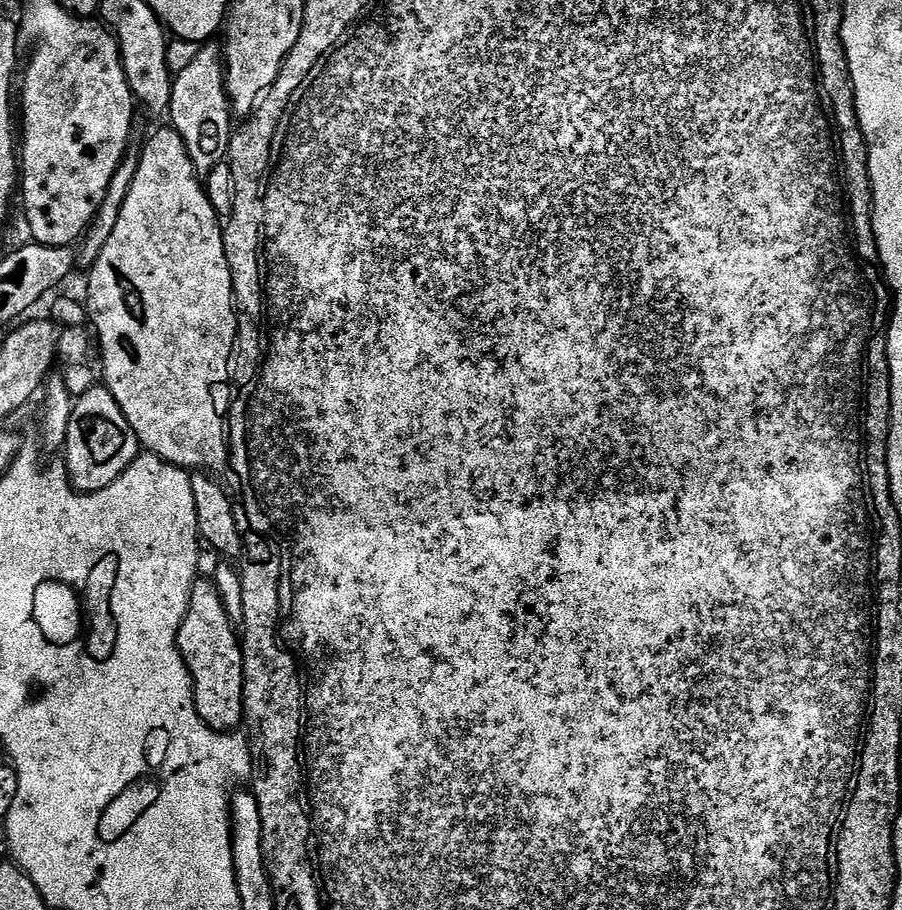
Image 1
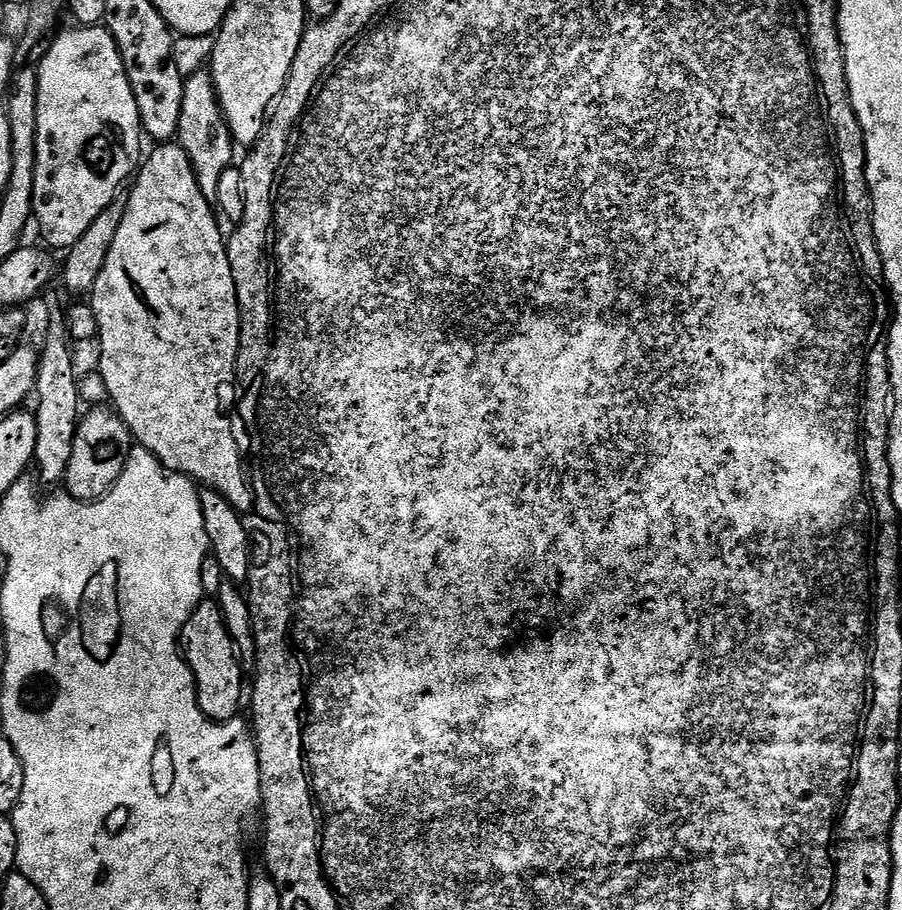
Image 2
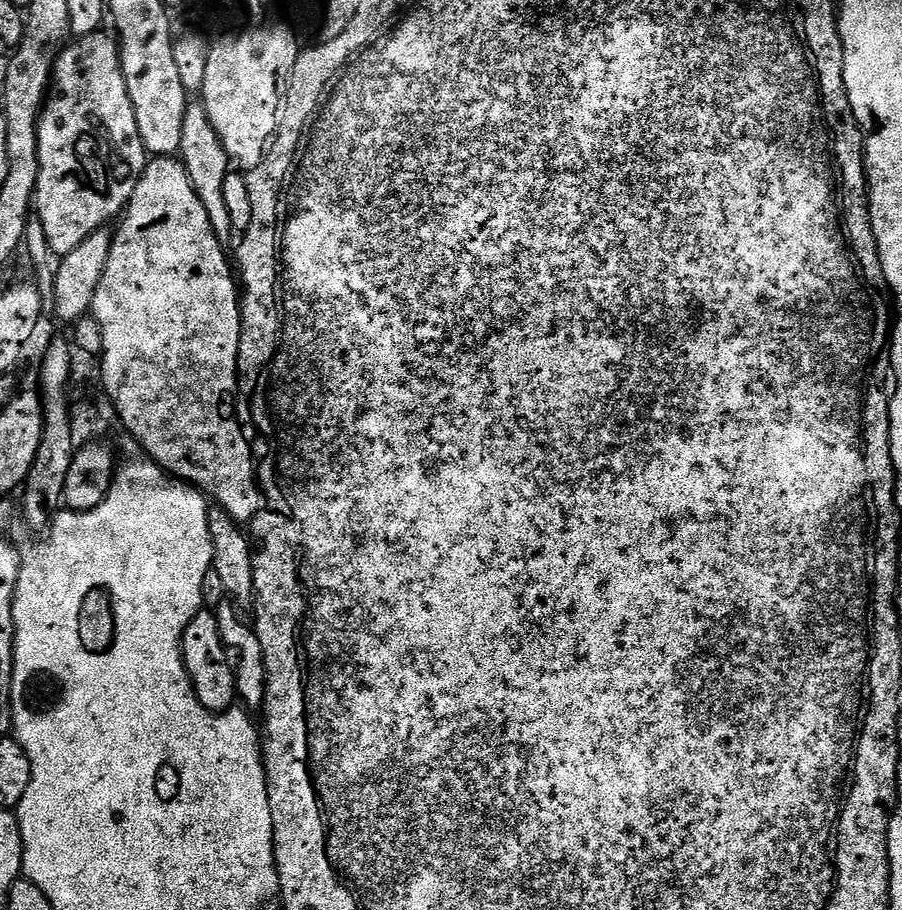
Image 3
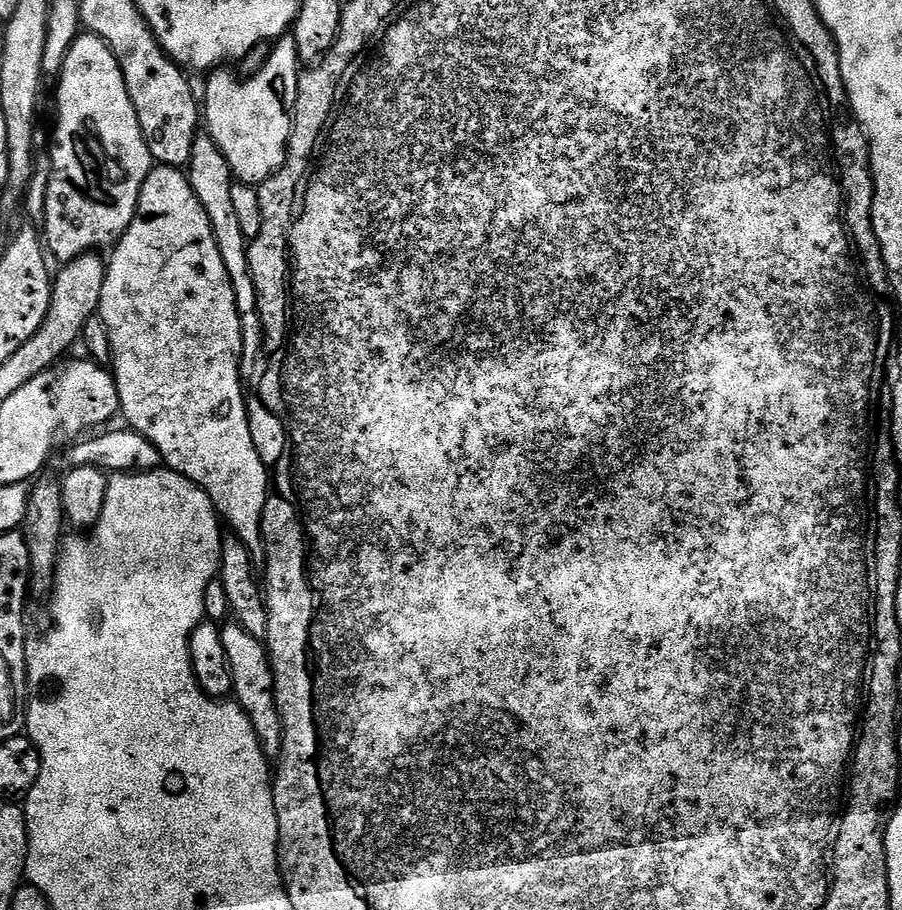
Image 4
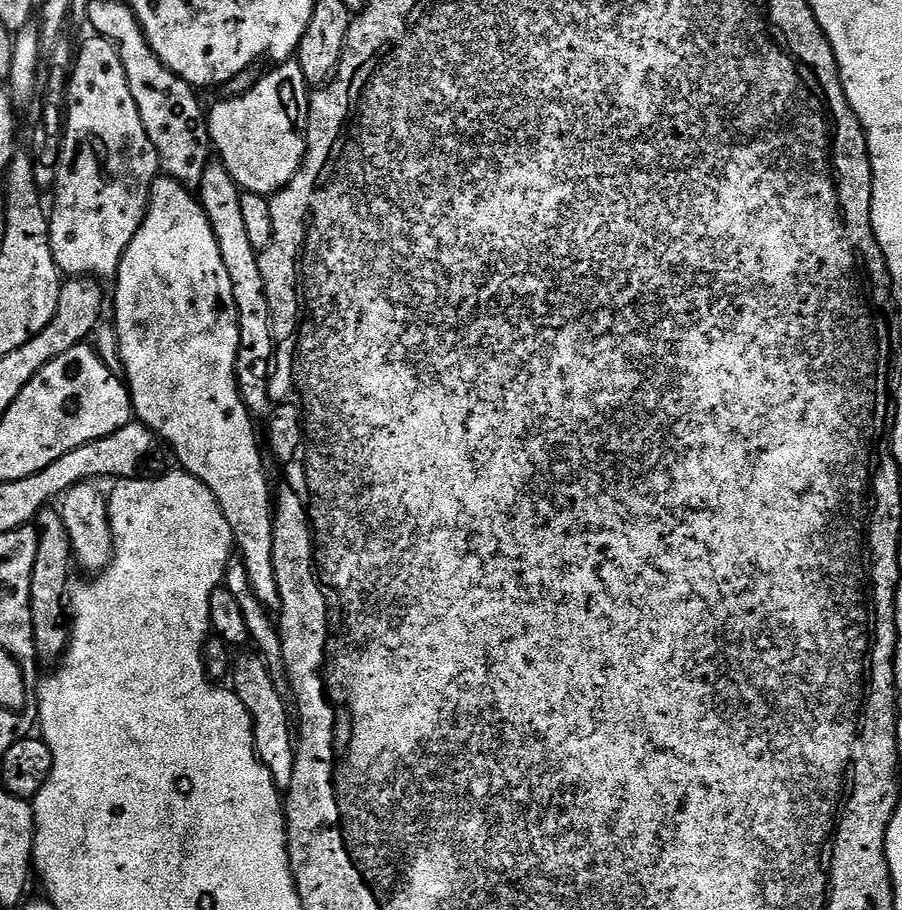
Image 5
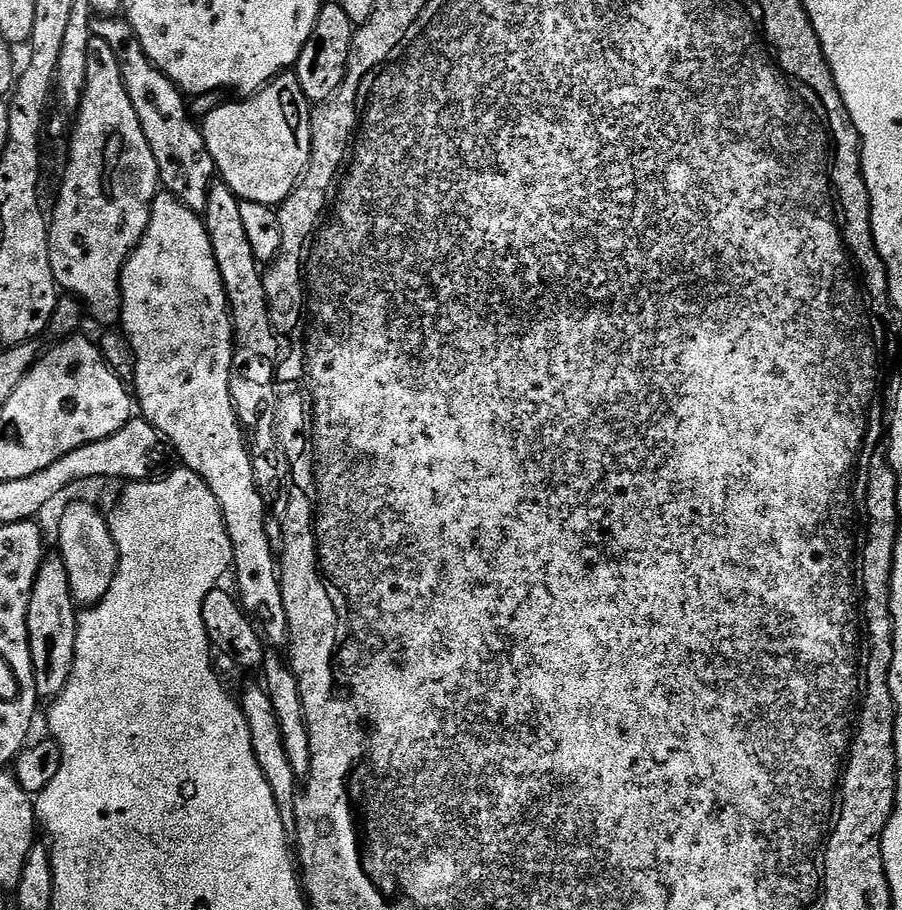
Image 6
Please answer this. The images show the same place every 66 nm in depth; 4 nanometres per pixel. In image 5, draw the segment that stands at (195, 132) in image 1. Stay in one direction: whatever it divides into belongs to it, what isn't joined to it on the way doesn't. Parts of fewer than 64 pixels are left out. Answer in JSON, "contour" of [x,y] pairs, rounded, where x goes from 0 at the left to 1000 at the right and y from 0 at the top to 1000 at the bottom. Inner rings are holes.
{"contour":[[[232,182],[220,203],[220,219],[226,227],[228,240],[237,253],[251,301],[259,314],[259,332],[264,341],[266,355],[266,388],[262,395],[262,420],[266,424],[266,436],[271,438],[276,454],[287,459],[299,453],[297,423],[299,421],[299,401],[304,396],[304,375],[302,373],[302,353],[297,346],[297,333],[293,323],[293,311],[288,301],[286,277],[279,273],[273,247],[268,240],[266,208],[255,196],[247,182]]]}

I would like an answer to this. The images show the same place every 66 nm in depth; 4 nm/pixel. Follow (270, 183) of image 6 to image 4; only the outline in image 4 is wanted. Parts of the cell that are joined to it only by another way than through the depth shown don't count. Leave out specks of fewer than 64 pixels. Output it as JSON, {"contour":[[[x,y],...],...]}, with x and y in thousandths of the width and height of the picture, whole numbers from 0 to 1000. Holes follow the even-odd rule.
{"contour":[[[316,37],[305,45],[297,67],[280,81],[276,88],[261,88],[253,77],[239,77],[229,85],[228,108],[224,115],[224,132],[228,137],[229,148],[246,165],[255,182],[258,195],[265,201],[287,204],[309,188],[319,167],[319,153],[324,149],[324,130],[328,122],[328,104],[333,98],[335,69],[328,54],[327,43]]]}

